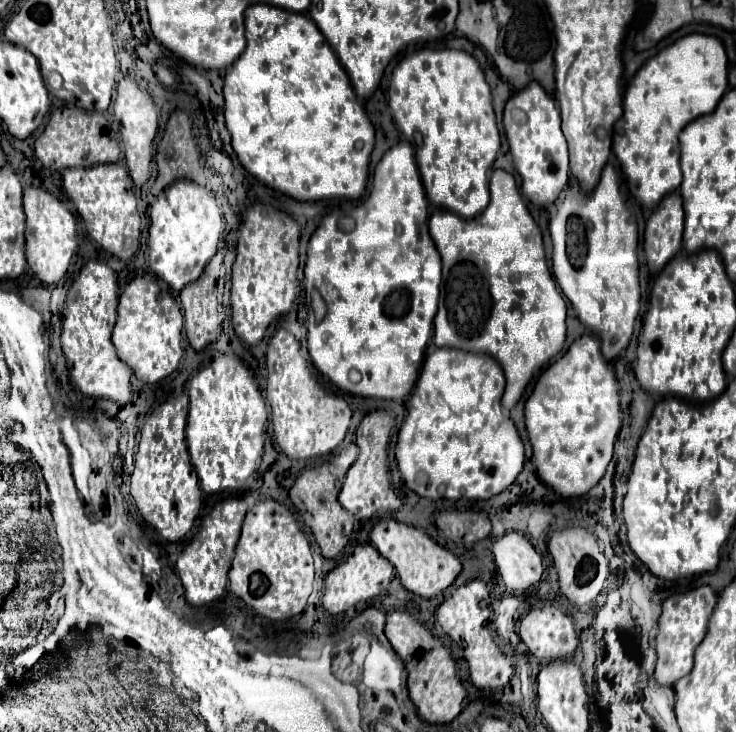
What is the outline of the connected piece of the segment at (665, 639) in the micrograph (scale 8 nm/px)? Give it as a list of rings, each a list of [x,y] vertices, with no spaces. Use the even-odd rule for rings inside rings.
[[[700,586],[694,590],[688,590],[684,594],[672,594],[662,604],[662,618],[660,618],[660,630],[656,636],[656,650],[658,650],[658,662],[656,662],[656,682],[662,686],[674,686],[682,676],[686,676],[694,666],[694,650],[702,642],[708,626],[710,612],[716,606],[716,592],[710,586]]]

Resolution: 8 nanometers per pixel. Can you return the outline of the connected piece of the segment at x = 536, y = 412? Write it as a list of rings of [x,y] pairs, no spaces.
[[[584,334],[572,342],[568,352],[560,360],[550,364],[540,374],[532,396],[526,400],[526,430],[534,450],[534,464],[538,470],[538,478],[564,498],[586,494],[604,476],[606,466],[612,460],[614,442],[618,438],[620,426],[622,426],[622,408],[616,372],[600,352],[600,338],[594,334]]]

